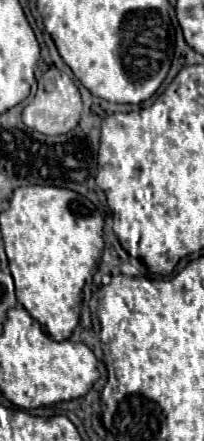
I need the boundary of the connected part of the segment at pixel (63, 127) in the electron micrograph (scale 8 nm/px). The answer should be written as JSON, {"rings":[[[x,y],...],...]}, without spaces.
{"rings":[[[53,66],[41,76],[33,102],[23,108],[23,124],[37,128],[37,132],[61,134],[61,132],[73,130],[79,124],[81,110],[83,110],[83,104],[81,104],[79,88],[73,84],[73,80],[65,72],[61,72]]]}

